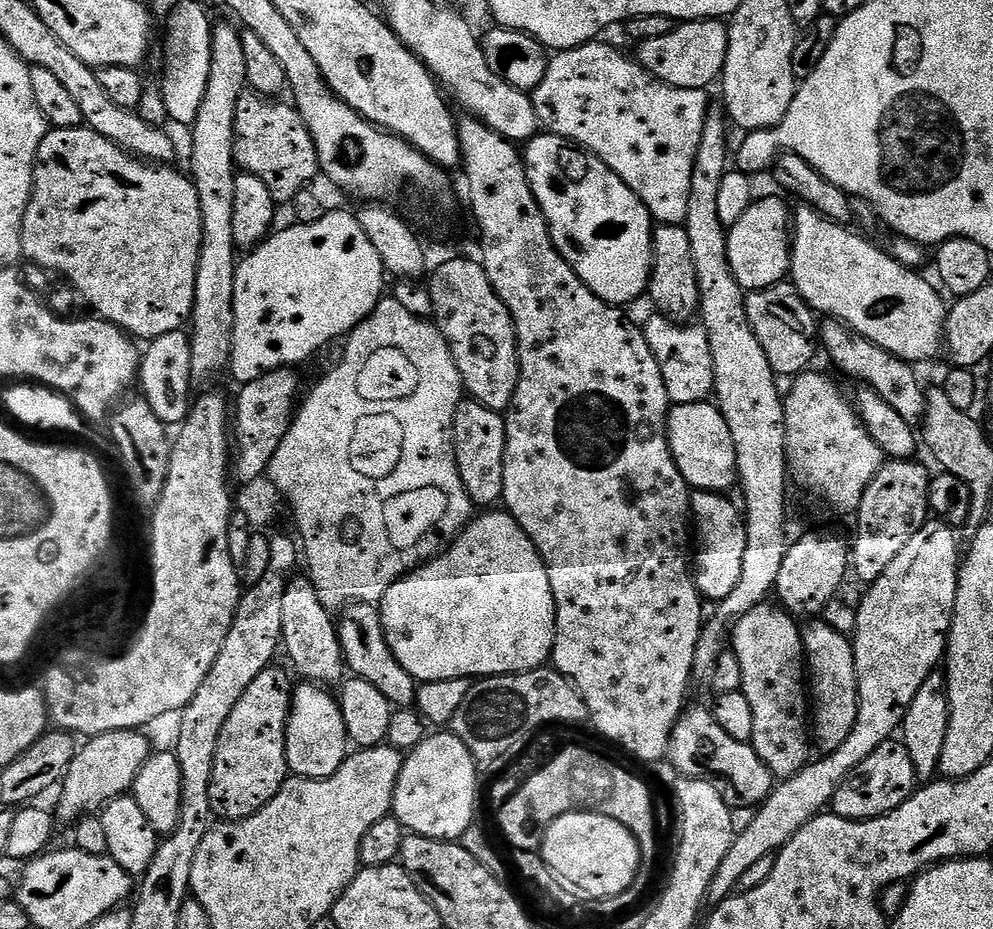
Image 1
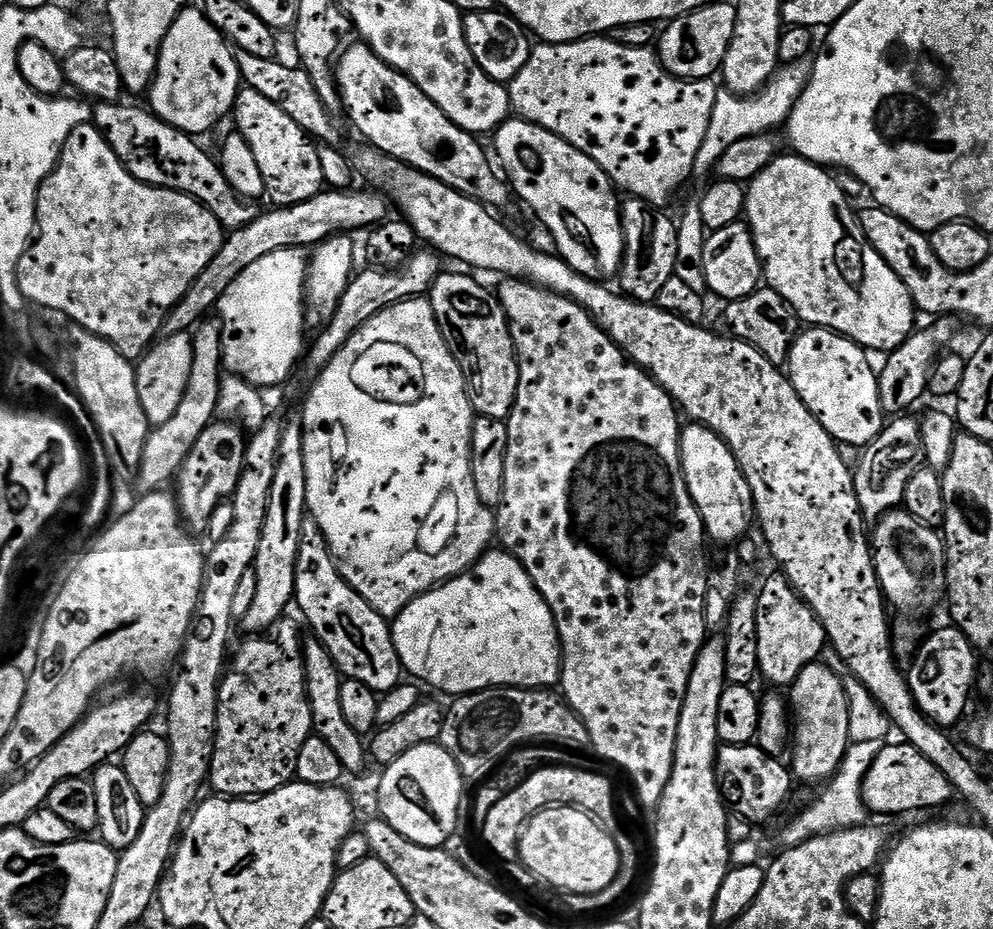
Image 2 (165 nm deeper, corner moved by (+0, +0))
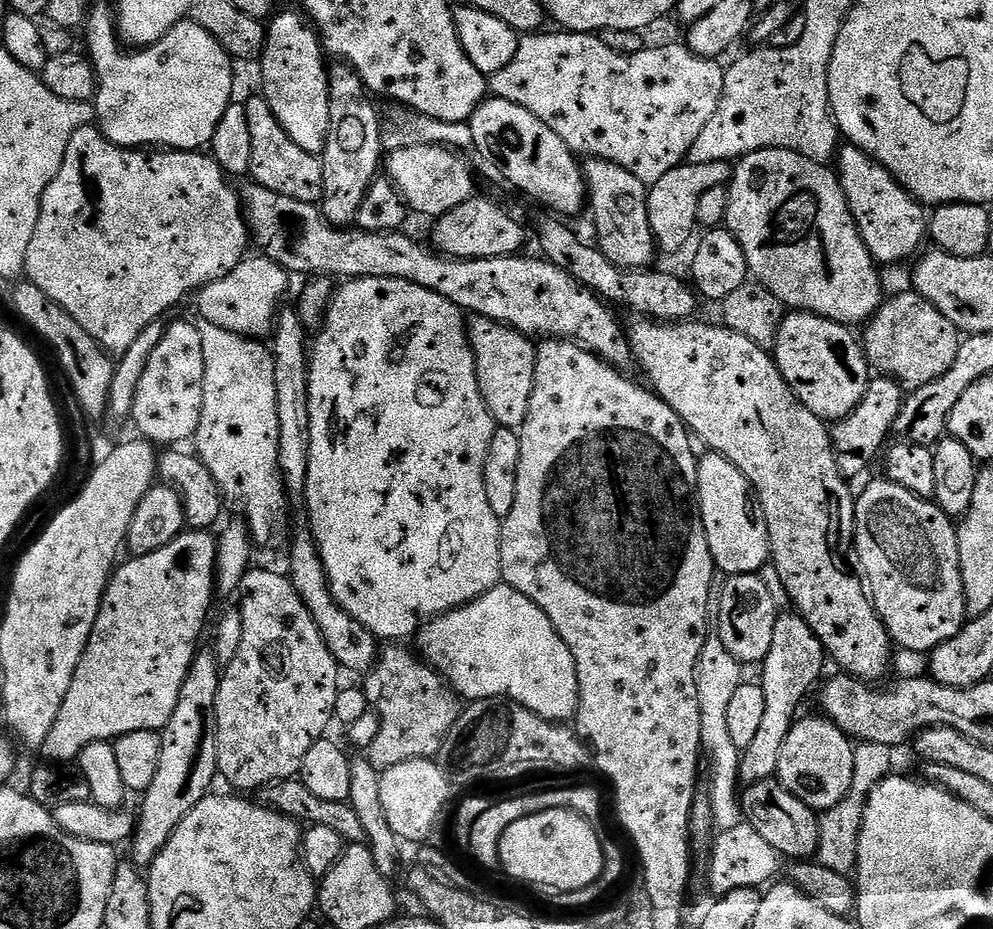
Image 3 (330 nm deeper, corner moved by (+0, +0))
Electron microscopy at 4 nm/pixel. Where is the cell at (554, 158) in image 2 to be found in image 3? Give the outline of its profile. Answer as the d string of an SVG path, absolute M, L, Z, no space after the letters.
M485 98L474 110L470 123L475 151L489 156L498 167L504 168L505 178L518 191L541 200L548 207L545 209L564 218L578 215L583 208L585 211L586 189L581 161L546 122L534 118L530 110L522 110L522 106L509 100Z

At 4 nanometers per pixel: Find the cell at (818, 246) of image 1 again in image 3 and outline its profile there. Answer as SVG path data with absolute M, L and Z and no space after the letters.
M763 148L757 152L751 152L749 156L741 156L735 165L732 179L727 185L728 205L724 215L724 224L729 232L738 238L738 246L742 246L742 254L746 254L748 271L759 283L765 284L772 293L779 298L789 309L801 312L813 312L815 316L825 316L826 319L834 321L835 324L845 326L863 325L872 319L872 315L879 310L885 299L886 291L880 285L880 272L875 260L872 259L870 250L862 242L858 226L850 214L850 206L846 202L846 194L840 185L840 177L831 167L814 162L810 158L802 158L802 154L794 154L790 150L781 148Z

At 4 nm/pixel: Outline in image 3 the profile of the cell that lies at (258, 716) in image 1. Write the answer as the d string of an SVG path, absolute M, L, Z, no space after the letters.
M253 566L245 574L239 591L241 593L248 592L244 596L244 601L239 601L238 604L240 617L242 618L242 646L238 646L238 654L234 654L234 662L230 662L223 669L220 678L220 689L216 695L216 766L219 775L221 777L225 776L236 787L233 789L244 794L252 794L255 788L263 790L270 784L277 784L279 780L290 780L299 777L302 758L306 758L306 753L310 750L310 746L314 746L314 742L325 739L327 732L324 731L327 730L328 723L333 723L336 715L334 702L338 698L342 687L342 681L340 681L342 669L336 663L334 654L327 648L319 626L316 625L306 602L299 596L298 590L294 588L289 577L283 571L282 573L271 572L268 568Z

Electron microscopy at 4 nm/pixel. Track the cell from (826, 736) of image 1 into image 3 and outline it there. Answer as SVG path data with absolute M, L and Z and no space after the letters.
M823 715L808 716L797 719L792 725L790 734L786 734L786 742L782 742L782 754L778 754L778 770L775 779L779 780L794 798L806 802L806 806L823 814L838 802L848 797L854 782L853 741L834 722Z

